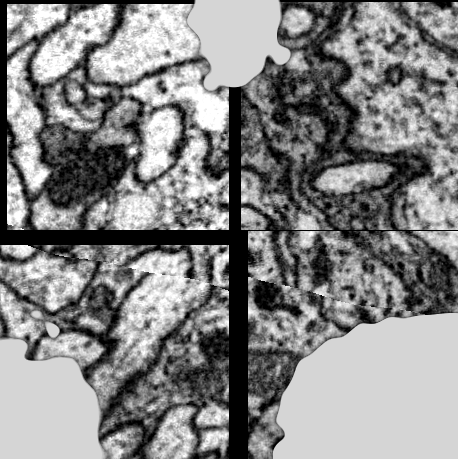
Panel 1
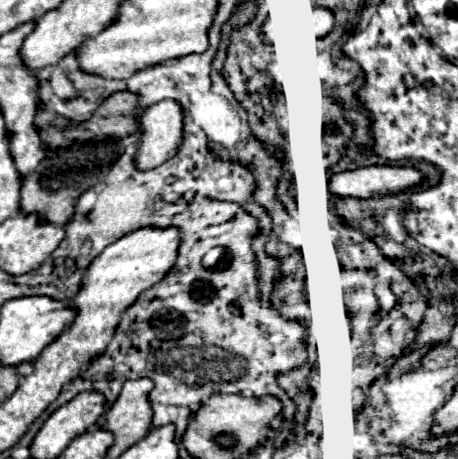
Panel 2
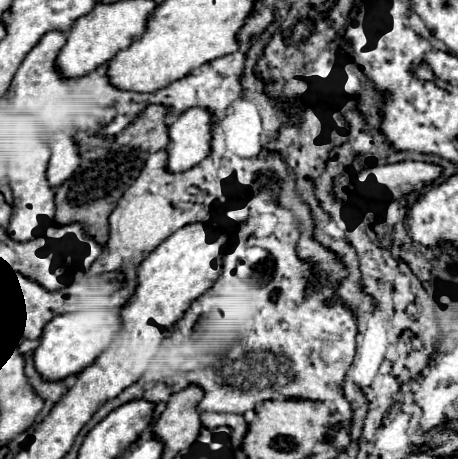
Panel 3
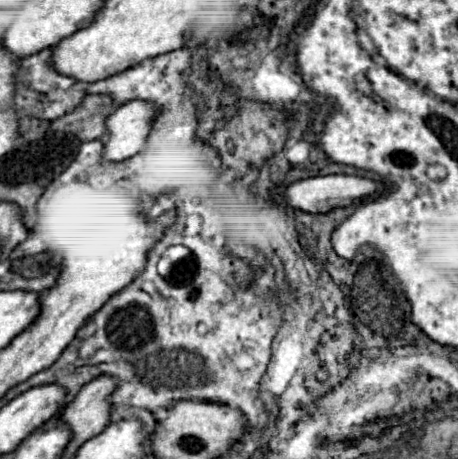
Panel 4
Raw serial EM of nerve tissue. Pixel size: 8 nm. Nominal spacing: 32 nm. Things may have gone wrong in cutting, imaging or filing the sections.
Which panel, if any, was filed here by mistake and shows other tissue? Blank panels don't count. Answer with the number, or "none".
none

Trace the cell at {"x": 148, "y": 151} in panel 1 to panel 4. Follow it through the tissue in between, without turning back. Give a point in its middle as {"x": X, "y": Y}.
{"x": 130, "y": 126}

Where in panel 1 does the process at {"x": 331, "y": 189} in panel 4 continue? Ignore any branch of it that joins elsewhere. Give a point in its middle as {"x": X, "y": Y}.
{"x": 354, "y": 178}

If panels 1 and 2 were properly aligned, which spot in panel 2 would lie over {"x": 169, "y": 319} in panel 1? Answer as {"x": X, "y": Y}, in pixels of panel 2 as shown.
{"x": 122, "y": 295}

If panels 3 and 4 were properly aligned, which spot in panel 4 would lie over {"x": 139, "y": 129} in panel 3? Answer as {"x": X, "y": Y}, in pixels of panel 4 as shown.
{"x": 75, "y": 117}

